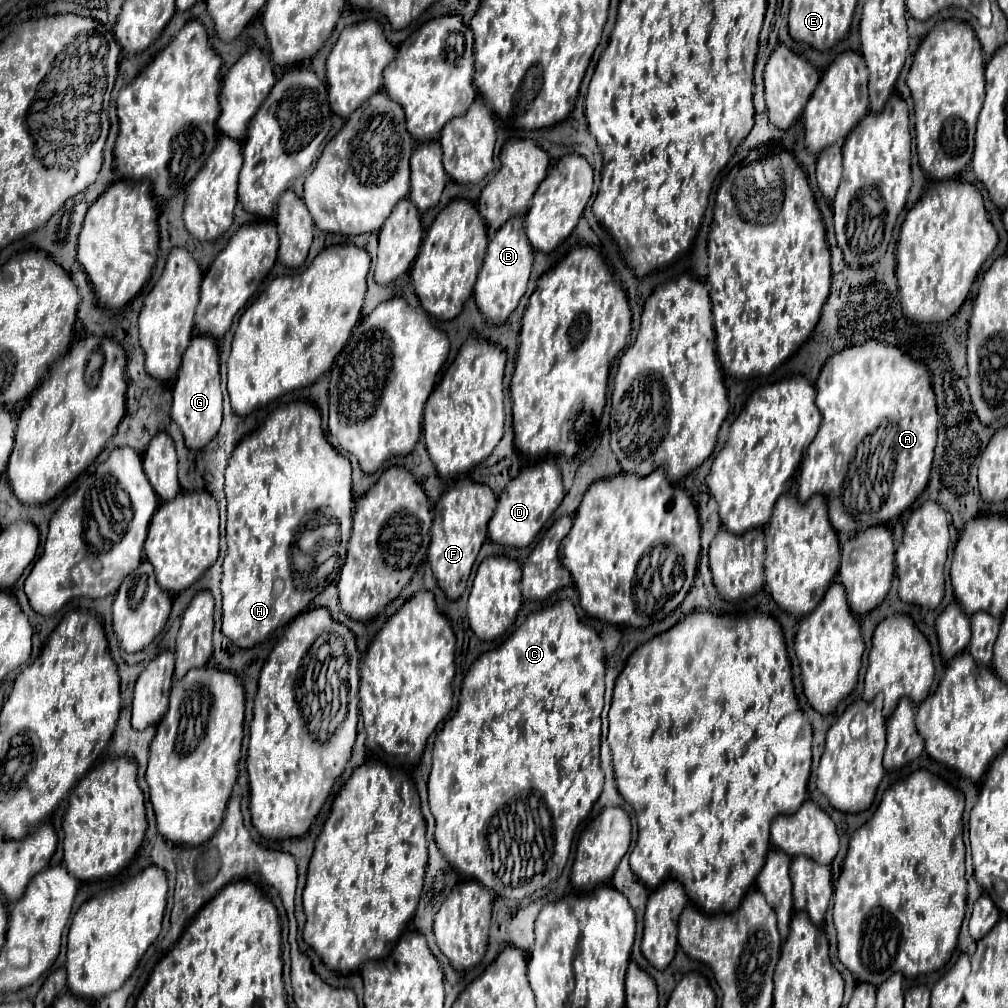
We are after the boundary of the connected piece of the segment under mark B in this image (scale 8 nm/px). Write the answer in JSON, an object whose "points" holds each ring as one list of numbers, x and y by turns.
{"points":[[512,216,502,228,498,228,492,234,492,238,488,242,488,252,486,252,484,264,480,268,480,274,478,274,478,280,474,286,476,304,488,322,500,324,516,310,520,298,526,292,530,270,532,270,532,246,526,238,524,218]]}

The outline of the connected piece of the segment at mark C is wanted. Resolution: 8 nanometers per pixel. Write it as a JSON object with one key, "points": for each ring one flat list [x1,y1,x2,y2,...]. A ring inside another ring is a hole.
{"points":[[560,600,550,608,532,612,524,624,496,650,484,652,468,670,462,682,462,698,458,702,456,714,444,724,434,742,434,764,428,778,428,796,430,810,436,818,436,844,444,858,456,866,456,870,470,878,478,880,486,888,494,890,498,896,510,900,522,900,534,892,544,890,552,880,562,874,562,868,568,860,570,846,578,824,586,818,592,804,598,800,604,784,604,774,600,768,600,714,604,708,604,642,598,632,580,622,574,604,570,600]]}

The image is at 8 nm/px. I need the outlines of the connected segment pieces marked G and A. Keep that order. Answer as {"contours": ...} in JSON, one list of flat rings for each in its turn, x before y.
{"contours":[[[198,334,190,340,182,366,178,370,172,402,172,420,184,434,186,446,202,450,216,434,222,422,222,392,220,392,220,370,218,370,218,344,206,334]],[[870,340,846,346,830,356,818,376,816,392,816,406,822,414,822,424,802,460,798,498,804,502,816,492,824,494,828,498,834,530,848,536,900,516,926,488,934,460,938,410,930,370,924,362,910,358,896,346]]]}

